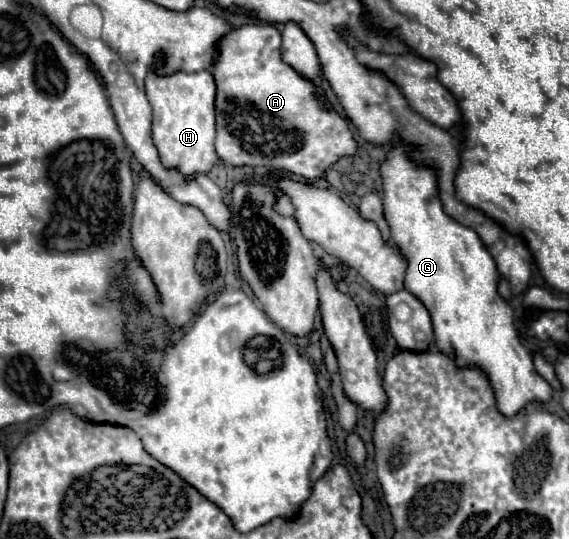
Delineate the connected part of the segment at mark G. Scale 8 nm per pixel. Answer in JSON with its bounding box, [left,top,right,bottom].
[382,148,553,418]

